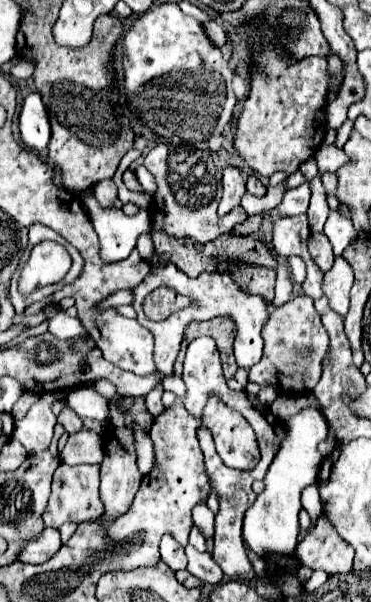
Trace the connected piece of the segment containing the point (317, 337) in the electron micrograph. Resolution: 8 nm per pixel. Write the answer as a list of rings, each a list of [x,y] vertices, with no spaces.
[[[301,295],[281,307],[273,307],[261,333],[265,341],[265,353],[263,359],[249,369],[249,381],[257,383],[259,387],[271,385],[279,395],[311,393],[321,377],[323,359],[329,349],[329,335],[325,333],[321,317],[313,307],[313,299]]]

